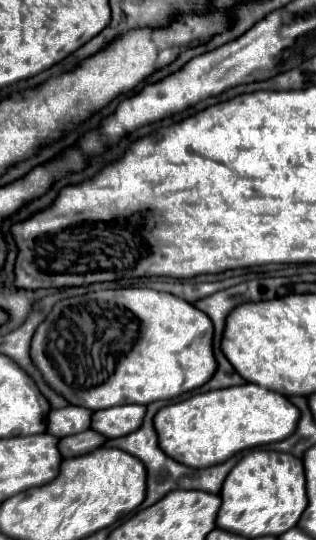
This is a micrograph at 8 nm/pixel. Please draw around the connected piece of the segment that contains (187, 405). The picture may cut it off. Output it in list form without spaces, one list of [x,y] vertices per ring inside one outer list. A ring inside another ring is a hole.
[[[242,384],[202,392],[178,404],[164,406],[154,416],[154,428],[158,428],[158,444],[162,444],[166,456],[174,456],[174,460],[190,468],[208,468],[228,460],[240,450],[292,436],[298,418],[298,408],[282,394],[260,388],[258,384]]]

